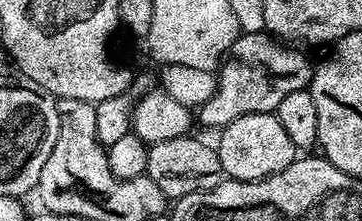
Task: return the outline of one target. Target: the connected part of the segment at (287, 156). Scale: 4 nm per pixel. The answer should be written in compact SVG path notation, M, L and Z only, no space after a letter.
M264 111L251 113L231 121L231 125L220 128L221 135L215 142L215 150L219 157L222 172L230 179L238 179L246 183L256 179L266 179L291 165L299 158L299 149L295 141L283 129L276 114Z

